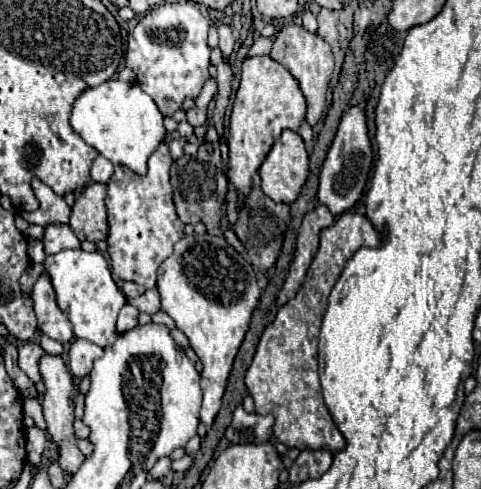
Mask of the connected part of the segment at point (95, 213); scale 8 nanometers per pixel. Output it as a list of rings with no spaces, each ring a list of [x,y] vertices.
[[[89,182],[77,196],[71,208],[69,226],[73,234],[83,242],[99,242],[107,238],[107,210],[105,210],[107,186]]]

